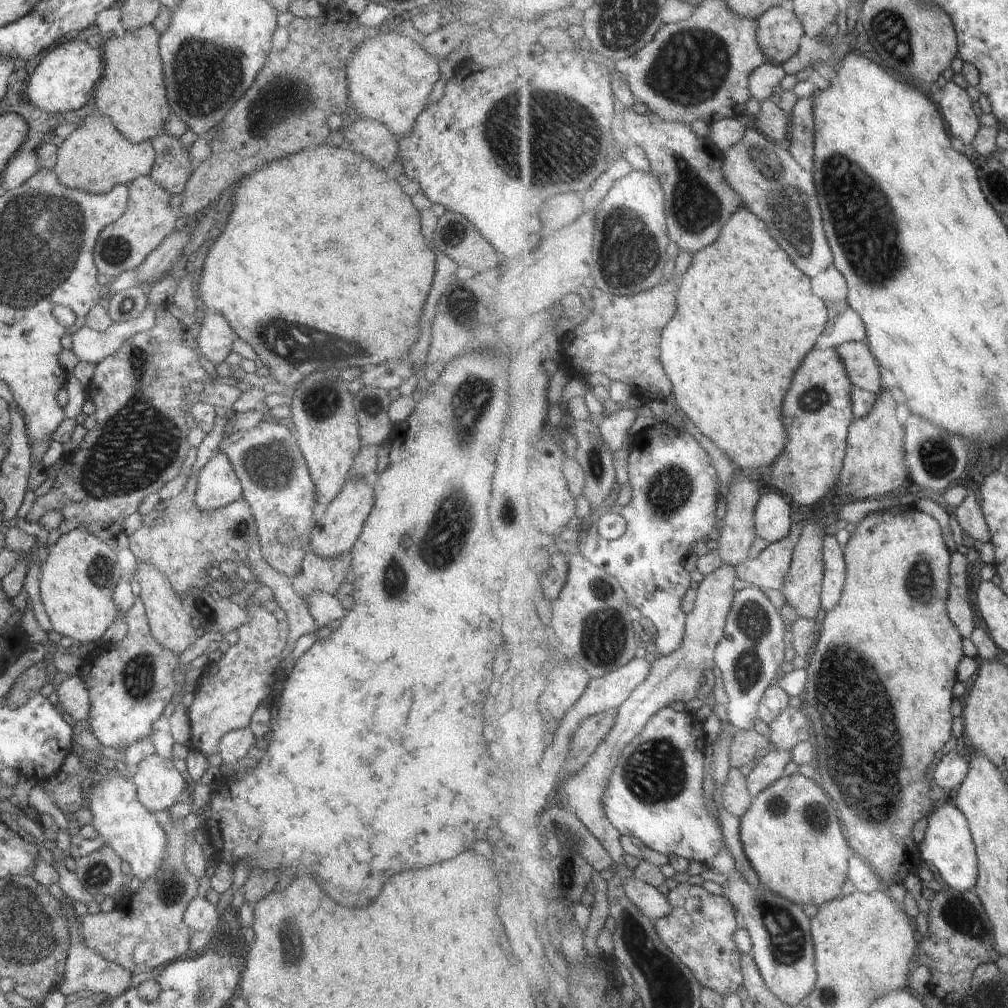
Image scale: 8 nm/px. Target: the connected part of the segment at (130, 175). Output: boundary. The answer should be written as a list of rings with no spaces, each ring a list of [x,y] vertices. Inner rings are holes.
[[[102,114],[88,115],[76,130],[60,145],[53,169],[58,180],[66,187],[88,193],[106,194],[118,186],[126,185],[140,177],[148,177],[155,161],[151,141],[134,144],[122,136],[108,118]]]

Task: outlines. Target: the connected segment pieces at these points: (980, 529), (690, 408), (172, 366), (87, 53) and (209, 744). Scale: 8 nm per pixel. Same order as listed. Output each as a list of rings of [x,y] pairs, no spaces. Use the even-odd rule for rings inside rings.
[[[975,492],[969,493],[963,503],[956,509],[957,520],[961,528],[974,539],[992,541],[992,531],[986,518],[983,503],[978,501]]]
[[[748,206],[739,208],[729,224],[724,226],[720,236],[722,236],[720,242],[696,254],[686,274],[686,280],[682,284],[682,310],[678,310],[678,318],[674,318],[674,322],[663,333],[663,361],[670,378],[673,379],[675,400],[679,411],[684,416],[688,414],[692,421],[696,422],[697,427],[726,452],[737,469],[750,468],[750,472],[757,472],[760,468],[772,466],[784,454],[788,446],[788,430],[784,424],[784,400],[792,388],[792,380],[794,380],[798,366],[812,352],[812,348],[818,346],[818,338],[821,337],[820,334],[824,334],[830,318],[828,318],[828,308],[826,308],[824,298],[816,296],[812,290],[812,278],[800,272],[800,268],[790,258],[790,254],[776,242],[766,221]]]
[[[166,303],[160,304],[154,310],[154,328],[138,332],[130,340],[123,342],[114,354],[96,365],[96,372],[90,384],[91,392],[88,395],[88,399],[94,402],[96,408],[96,428],[87,432],[76,454],[65,458],[66,462],[64,461],[62,468],[58,469],[57,479],[50,491],[35,498],[24,520],[36,523],[45,512],[58,510],[62,512],[61,526],[58,526],[60,534],[66,534],[70,530],[86,530],[88,534],[94,534],[108,543],[123,532],[123,520],[138,510],[146,496],[156,494],[167,482],[180,475],[184,462],[192,455],[192,447],[188,442],[190,428],[186,424],[183,410],[184,388],[194,383],[206,384],[211,377],[200,364],[196,350],[184,346],[183,331],[184,324],[172,316],[166,308]]]
[[[66,40],[54,48],[48,50],[46,56],[42,58],[42,61],[35,67],[34,72],[28,78],[28,88],[26,88],[26,94],[28,94],[28,102],[32,106],[26,106],[26,108],[32,108],[36,110],[37,114],[41,112],[48,112],[50,116],[62,116],[66,112],[72,112],[82,108],[88,99],[91,97],[90,92],[94,90],[96,82],[100,78],[103,71],[103,53],[101,48],[92,48],[85,40]]]
[[[247,596],[243,606],[250,616],[250,620],[236,631],[238,634],[238,643],[230,645],[228,651],[224,653],[220,660],[208,662],[202,670],[202,675],[197,681],[194,690],[194,701],[186,710],[188,714],[188,722],[190,722],[190,742],[188,742],[188,750],[192,752],[200,752],[206,758],[212,754],[219,754],[219,740],[229,732],[250,727],[250,718],[258,708],[258,705],[264,698],[273,692],[273,686],[277,682],[280,671],[279,664],[282,658],[282,652],[286,648],[286,640],[288,640],[289,624],[288,616],[283,608],[278,606],[278,602],[269,597],[264,602],[256,602],[253,596]]]

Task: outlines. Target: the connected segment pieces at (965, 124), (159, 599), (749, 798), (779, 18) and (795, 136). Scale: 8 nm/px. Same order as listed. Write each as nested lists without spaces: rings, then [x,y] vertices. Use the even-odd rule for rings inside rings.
[[[947,82],[940,94],[940,104],[947,122],[950,122],[951,134],[965,144],[973,144],[983,124],[974,110],[974,101],[967,90],[956,82]]]
[[[139,562],[136,566],[136,572],[132,575],[140,584],[143,605],[147,614],[150,634],[152,638],[166,650],[174,654],[182,654],[188,650],[190,645],[194,644],[198,636],[196,630],[192,628],[191,614],[187,611],[181,600],[174,594],[170,581],[152,564]]]
[[[732,767],[730,778],[726,782],[723,792],[723,804],[734,816],[745,817],[752,808],[755,798],[748,786],[749,775],[743,769]]]
[[[775,6],[763,14],[759,21],[760,46],[774,63],[783,65],[800,54],[801,44],[807,32],[795,10]]]
[[[816,94],[797,100],[791,115],[789,147],[806,170],[815,172],[817,122],[814,112]]]

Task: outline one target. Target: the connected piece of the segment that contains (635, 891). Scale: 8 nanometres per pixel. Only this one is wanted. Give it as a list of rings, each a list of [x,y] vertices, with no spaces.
[[[635,875],[624,884],[630,900],[640,907],[640,910],[656,922],[670,916],[674,907],[668,897],[662,894],[658,888],[640,880]]]

